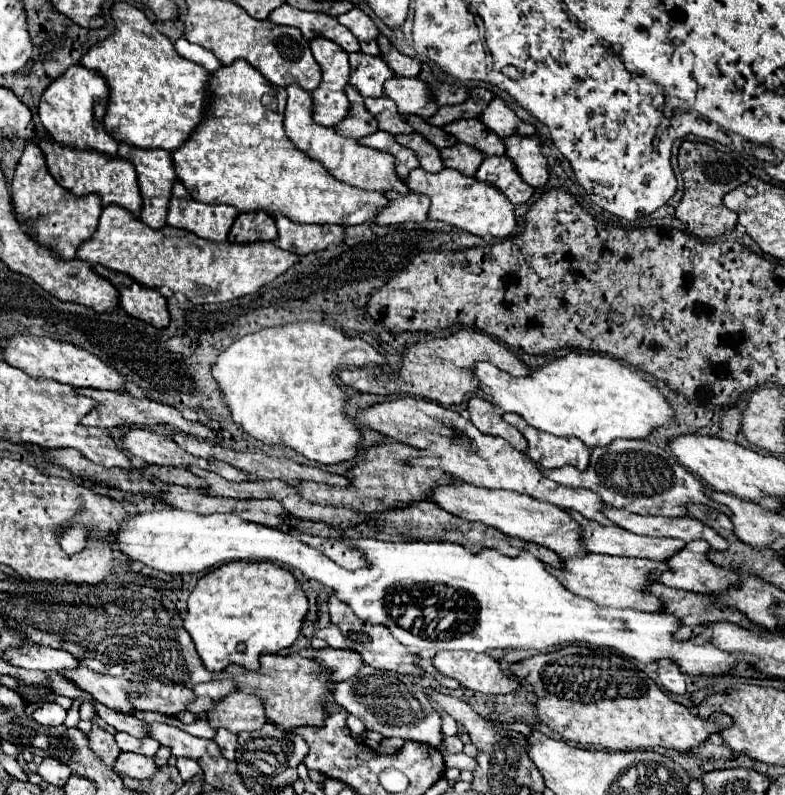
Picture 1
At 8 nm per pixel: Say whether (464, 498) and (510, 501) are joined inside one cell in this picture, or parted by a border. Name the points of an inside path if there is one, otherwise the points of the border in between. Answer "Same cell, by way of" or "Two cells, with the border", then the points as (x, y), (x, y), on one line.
Same cell, by way of (470, 506)

